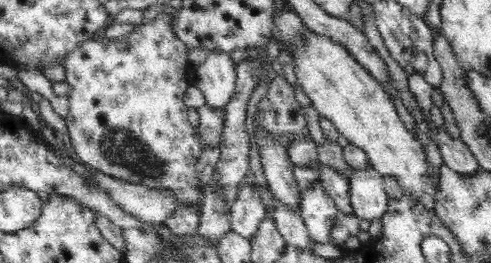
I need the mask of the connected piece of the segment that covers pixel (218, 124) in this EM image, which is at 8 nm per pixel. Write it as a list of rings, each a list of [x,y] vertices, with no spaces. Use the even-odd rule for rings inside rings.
[[[204,103],[197,108],[197,111],[199,112],[199,125],[194,129],[194,134],[196,134],[198,146],[206,149],[221,144],[221,137],[227,124],[225,105],[212,107]]]

